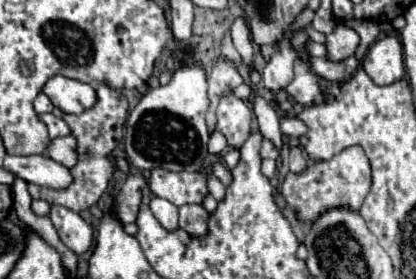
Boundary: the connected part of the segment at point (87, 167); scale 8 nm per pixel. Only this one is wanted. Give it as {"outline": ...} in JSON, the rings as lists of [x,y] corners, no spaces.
{"outline":[[[106,85],[96,89],[98,93],[98,101],[92,109],[84,111],[82,115],[64,115],[64,121],[70,125],[72,135],[78,139],[78,165],[72,167],[72,175],[74,175],[74,183],[68,189],[46,189],[46,187],[38,187],[34,183],[28,183],[30,187],[30,195],[32,199],[46,199],[48,203],[58,203],[64,205],[76,213],[90,209],[106,191],[110,177],[114,173],[114,165],[110,161],[110,153],[114,151],[114,147],[118,145],[118,141],[122,140],[124,121],[128,115],[128,99],[126,95],[122,95],[116,89],[110,89]]]}

